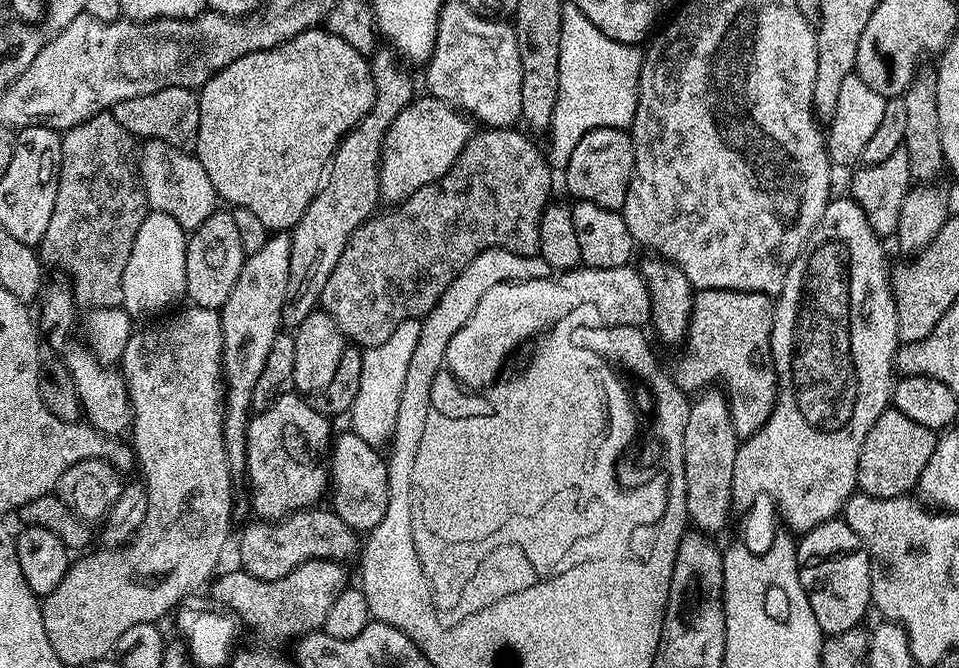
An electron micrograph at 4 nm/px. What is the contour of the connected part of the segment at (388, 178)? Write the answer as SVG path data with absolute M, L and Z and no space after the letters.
M427 94L421 95L422 98L413 99L412 103L407 104L394 118L390 130L384 135L382 150L380 151L380 194L385 201L389 200L389 205L396 206L401 202L409 200L412 195L422 186L442 178L450 166L462 154L462 150L468 145L468 140L474 134L474 124L465 113L455 109L445 100L436 100Z

